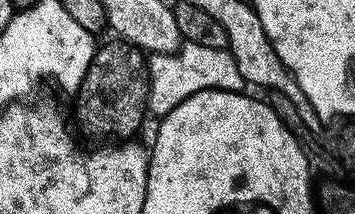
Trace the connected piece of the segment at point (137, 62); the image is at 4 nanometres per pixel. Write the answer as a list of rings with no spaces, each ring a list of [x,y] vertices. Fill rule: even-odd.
[[[116,42],[96,47],[95,53],[80,86],[74,93],[75,120],[79,128],[95,142],[107,142],[114,138],[123,142],[143,124],[143,111],[148,111],[147,81],[148,57],[144,51],[126,42]]]

